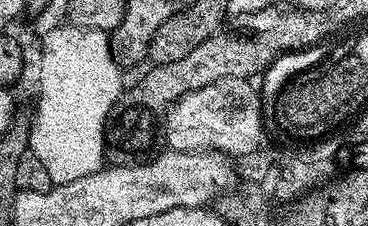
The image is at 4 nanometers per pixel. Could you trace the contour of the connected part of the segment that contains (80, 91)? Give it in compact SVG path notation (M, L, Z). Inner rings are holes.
M63 24L59 25L54 31L43 34L40 45L40 98L36 101L36 117L31 118L30 132L28 135L29 150L40 162L46 167L50 174L53 185L65 185L74 183L74 179L82 179L86 175L96 173L106 165L106 146L104 144L104 124L108 122L108 112L114 107L114 103L119 99L121 93L126 88L126 81L120 78L121 62L117 61L112 53L112 42L109 34L103 29L80 29L76 25Z

